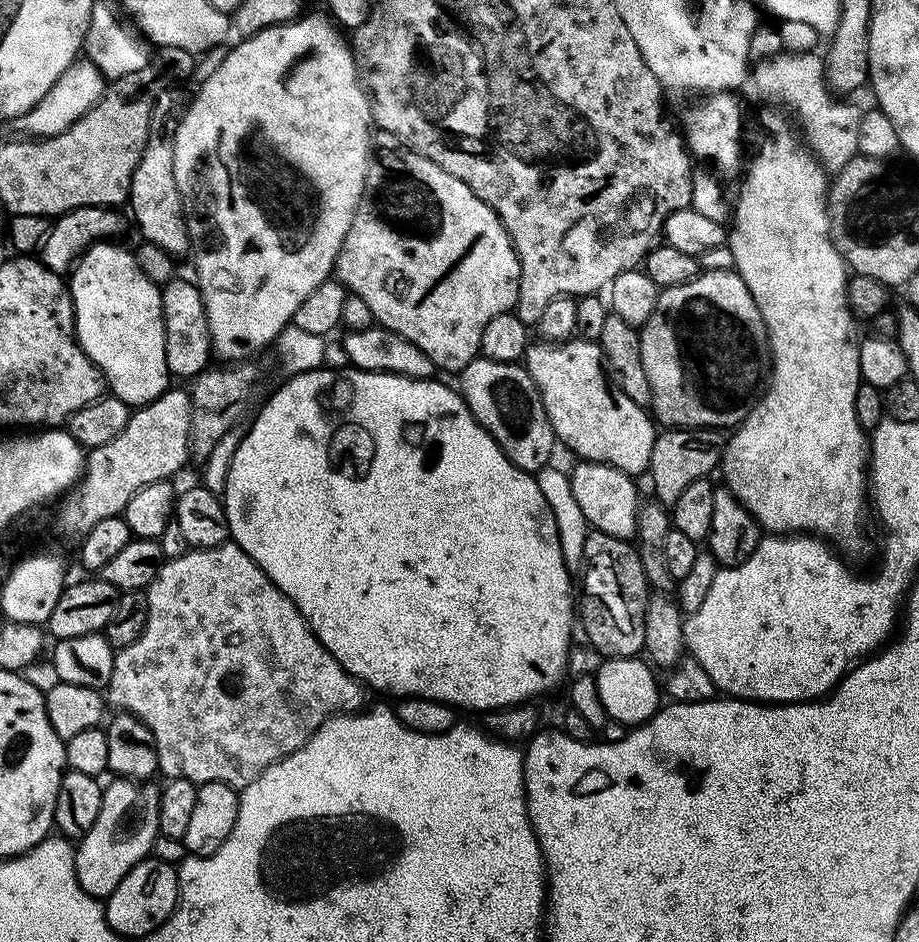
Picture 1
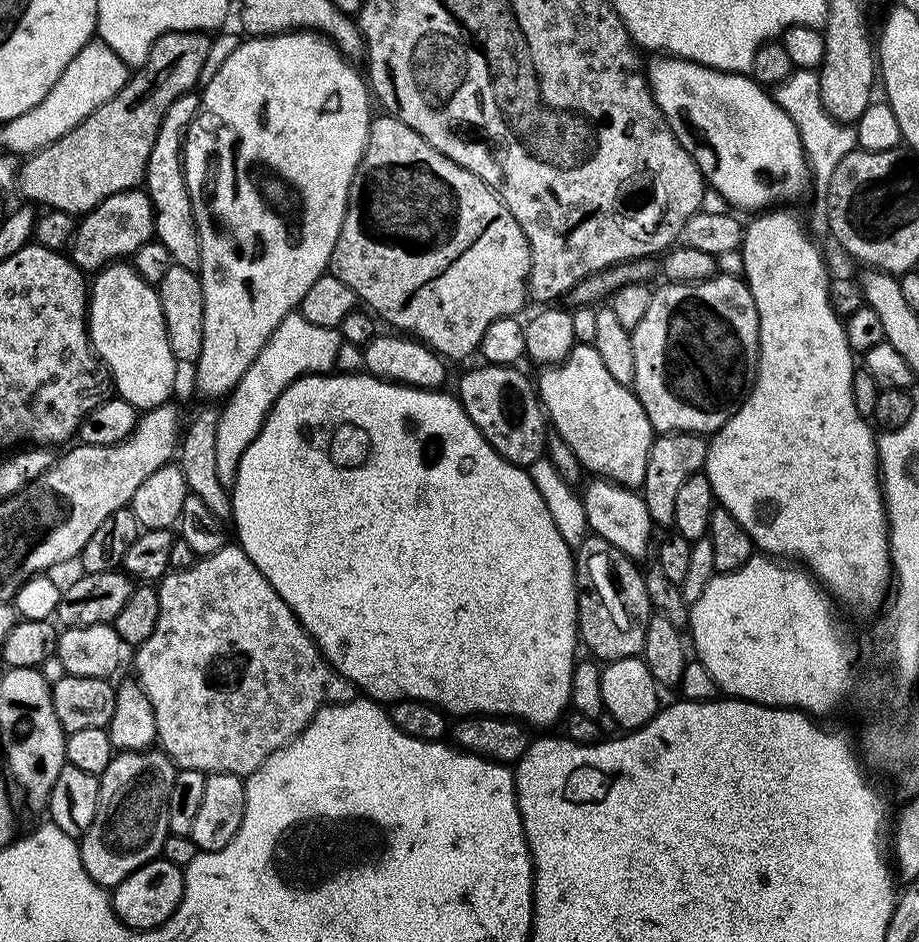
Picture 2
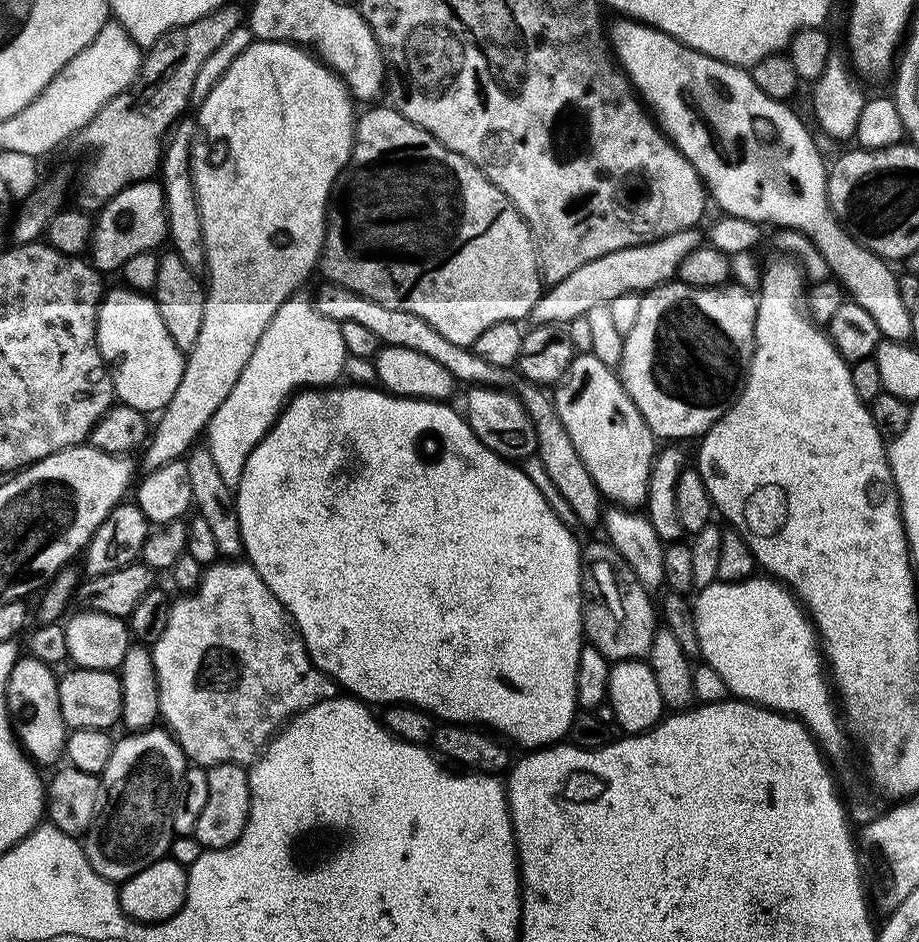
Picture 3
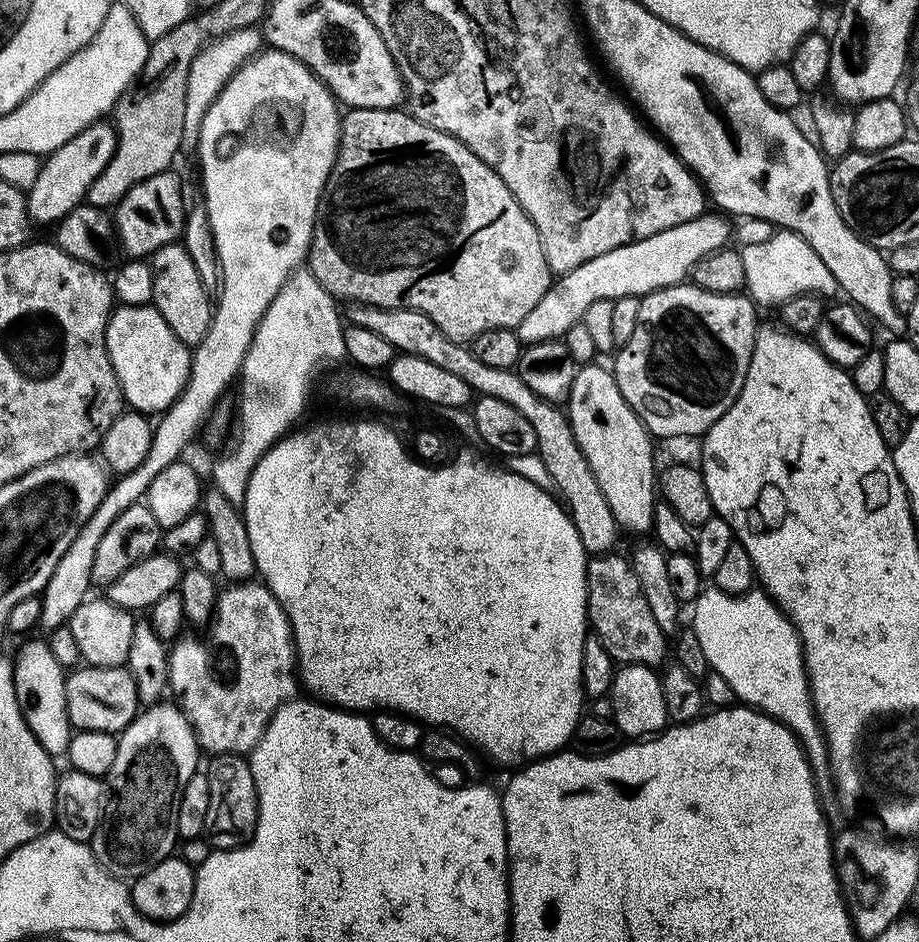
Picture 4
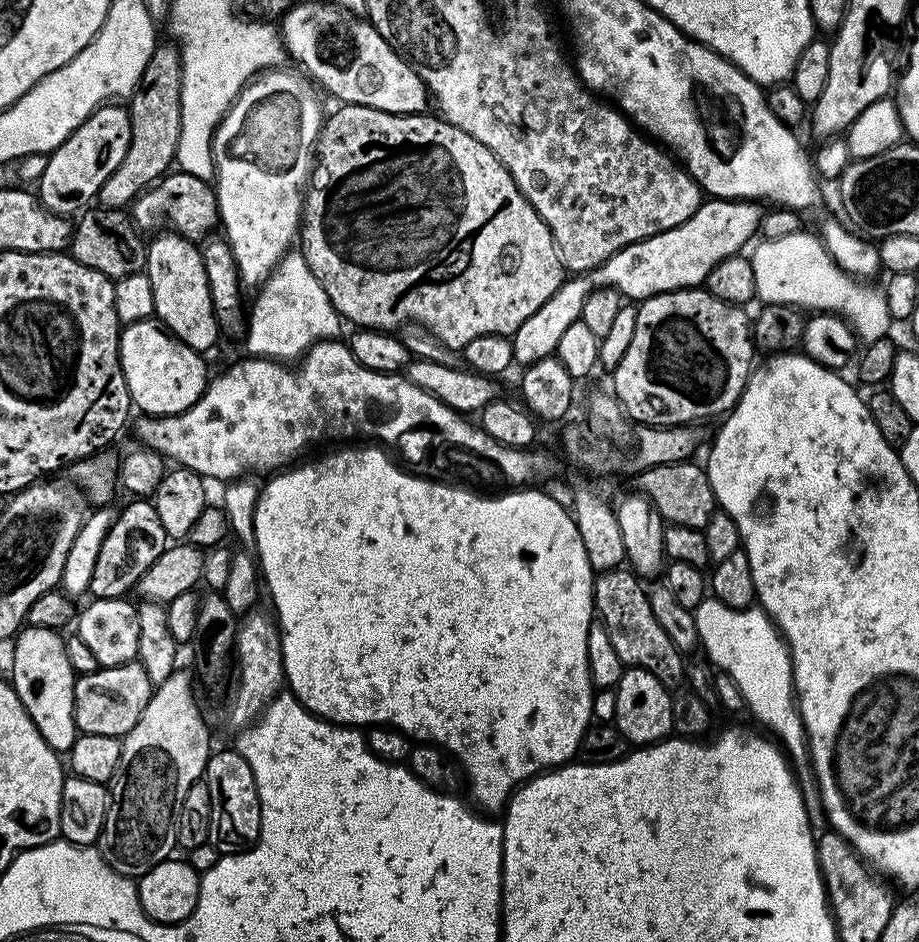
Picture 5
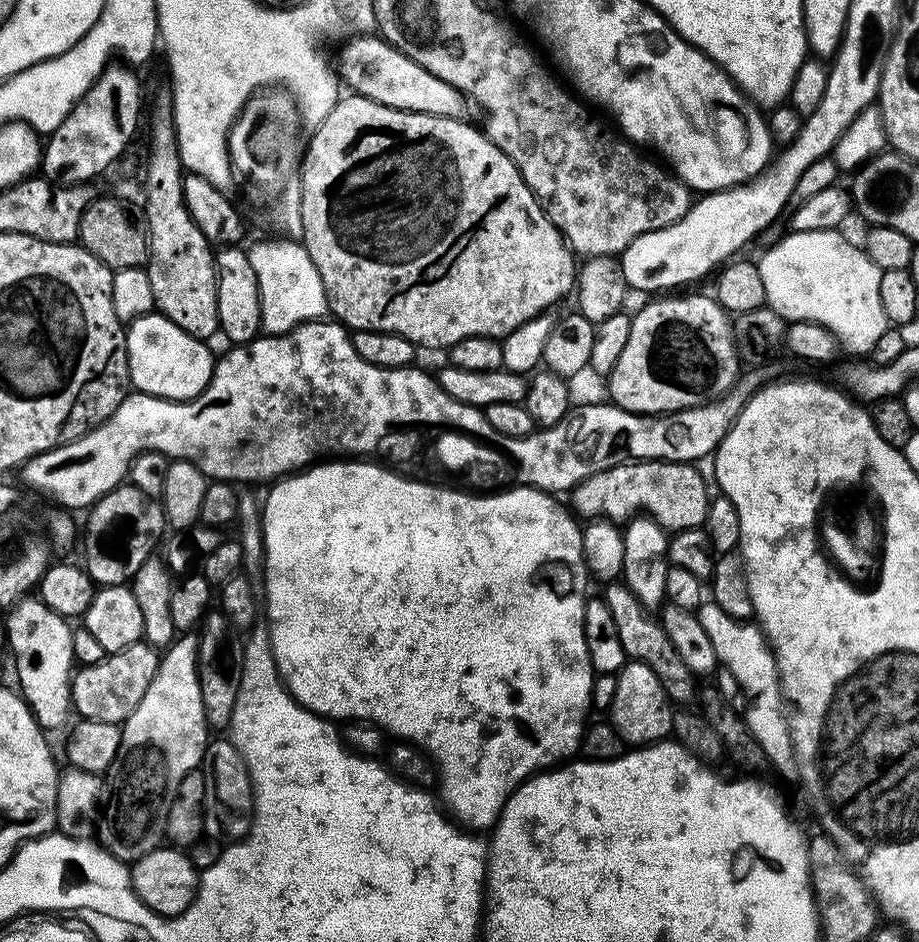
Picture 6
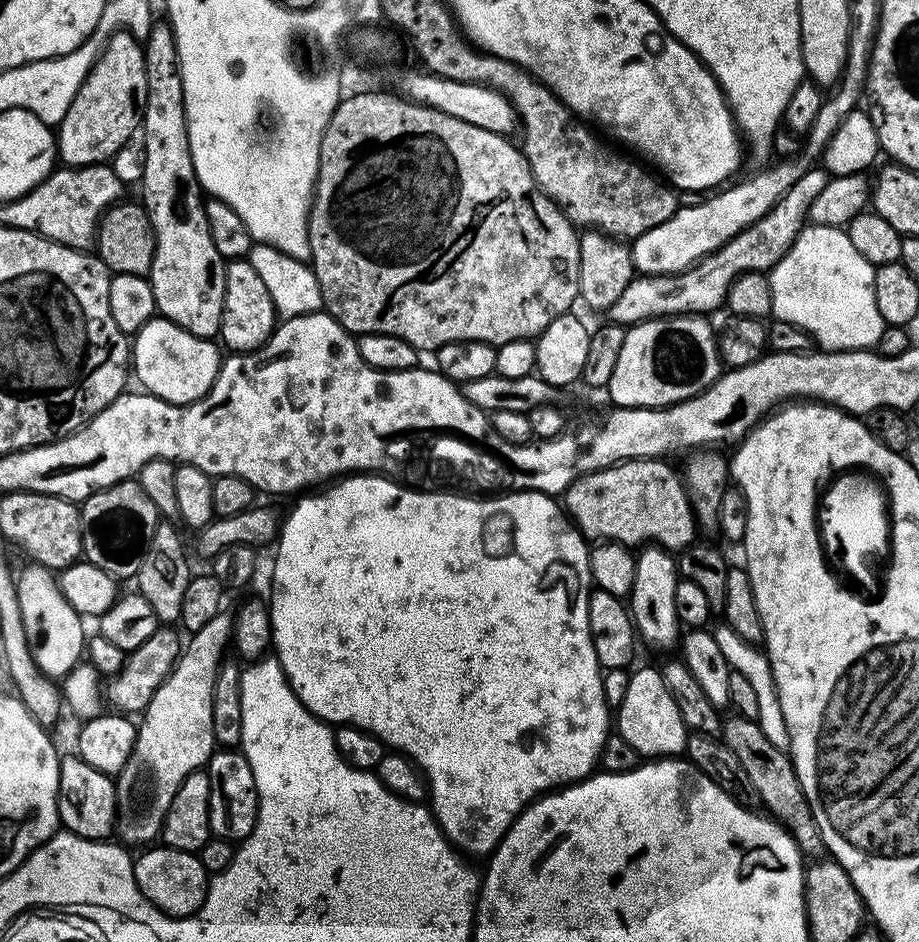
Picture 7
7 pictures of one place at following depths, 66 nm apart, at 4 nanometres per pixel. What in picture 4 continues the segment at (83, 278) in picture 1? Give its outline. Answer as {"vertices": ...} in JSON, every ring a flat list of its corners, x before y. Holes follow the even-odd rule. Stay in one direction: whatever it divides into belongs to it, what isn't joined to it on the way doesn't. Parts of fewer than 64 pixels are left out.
{"vertices":[[152,306,117,307,108,317,106,350,127,407,145,414,170,407,180,396,192,369,189,345,179,340]]}

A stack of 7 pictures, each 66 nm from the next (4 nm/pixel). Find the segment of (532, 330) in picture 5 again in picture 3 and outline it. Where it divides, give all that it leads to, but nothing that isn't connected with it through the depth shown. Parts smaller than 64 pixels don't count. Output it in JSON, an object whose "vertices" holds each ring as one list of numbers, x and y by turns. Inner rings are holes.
{"vertices":[[699,231,675,232,654,240,651,244,639,244,626,250,614,250,614,254,602,254,602,258,594,258,594,262,586,262,586,266,578,266,574,274,562,278,562,282,551,285,532,307,530,317,533,325,562,324,569,320,585,316,593,306,608,304,618,294,635,292,643,294,650,288,669,283,679,273,682,258,690,254,701,243]]}

